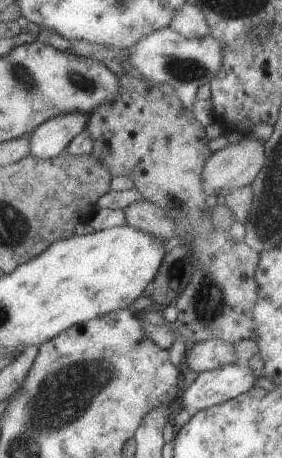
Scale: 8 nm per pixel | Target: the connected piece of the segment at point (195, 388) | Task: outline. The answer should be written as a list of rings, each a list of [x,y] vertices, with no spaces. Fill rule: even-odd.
[[[244,363],[203,371],[182,395],[183,412],[199,412],[234,399],[256,386],[256,382],[252,369]]]

